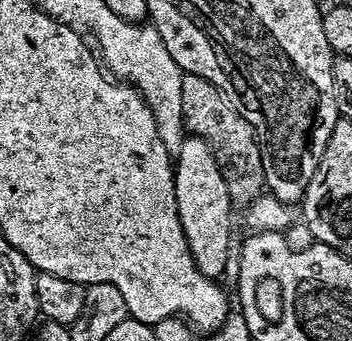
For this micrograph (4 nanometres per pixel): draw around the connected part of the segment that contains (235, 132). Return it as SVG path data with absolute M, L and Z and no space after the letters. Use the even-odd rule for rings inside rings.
M184 75L181 82L181 114L184 129L190 135L200 136L213 150L217 166L229 186L232 205L246 206L265 192L265 174L261 162L259 139L253 126L223 97L217 86L205 82L200 76Z

